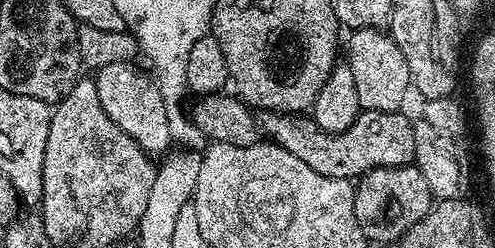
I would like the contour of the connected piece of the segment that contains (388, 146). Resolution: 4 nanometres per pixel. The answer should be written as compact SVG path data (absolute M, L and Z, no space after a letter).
M363 110L340 134L325 132L314 118L303 114L273 114L264 113L261 118L261 130L274 145L285 148L285 152L293 152L297 160L305 160L313 172L321 172L321 176L333 176L334 178L350 178L358 180L370 170L377 168L397 168L398 166L409 166L415 161L415 128L412 119L406 118L403 112L373 112Z

